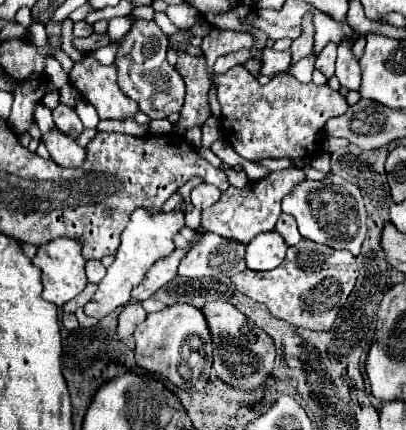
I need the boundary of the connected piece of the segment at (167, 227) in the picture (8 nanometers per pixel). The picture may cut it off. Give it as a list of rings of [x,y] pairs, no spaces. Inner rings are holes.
[[[139,208],[131,214],[131,222],[121,234],[121,246],[115,254],[115,262],[107,268],[107,276],[99,282],[99,290],[95,292],[93,300],[85,304],[85,314],[93,318],[105,318],[113,310],[125,306],[131,300],[131,290],[137,288],[145,274],[149,272],[151,264],[155,260],[161,260],[167,256],[167,252],[173,252],[173,236],[179,234],[179,230],[185,226],[185,212],[183,210],[171,210],[171,212],[153,212],[149,208]]]

